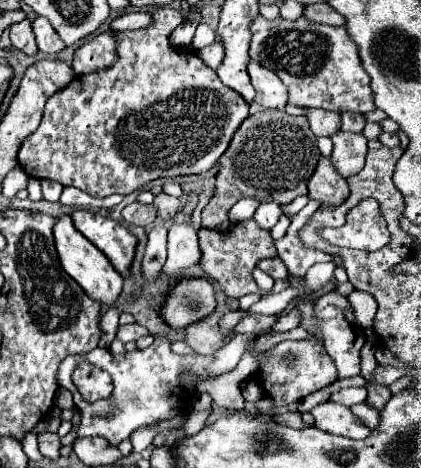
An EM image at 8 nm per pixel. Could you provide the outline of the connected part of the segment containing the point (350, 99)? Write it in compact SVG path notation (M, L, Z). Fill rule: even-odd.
M257 16L251 34L249 56L257 58L281 78L289 92L289 104L301 108L315 106L333 112L353 110L361 114L375 110L369 76L361 66L357 44L349 38L345 26L333 28L305 18L289 22L283 18L265 20L263 16Z

